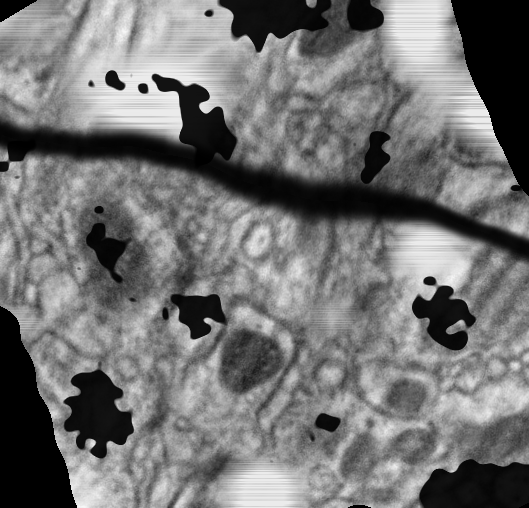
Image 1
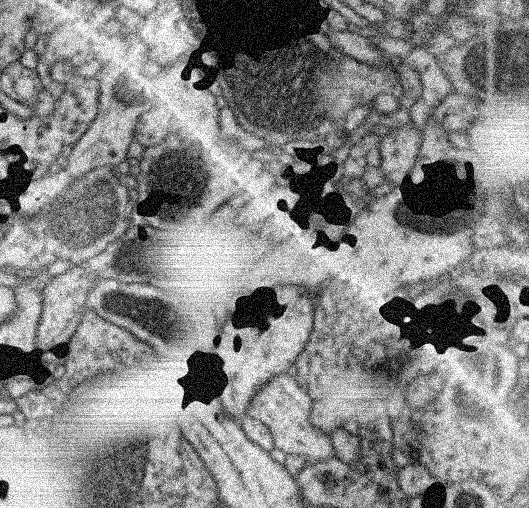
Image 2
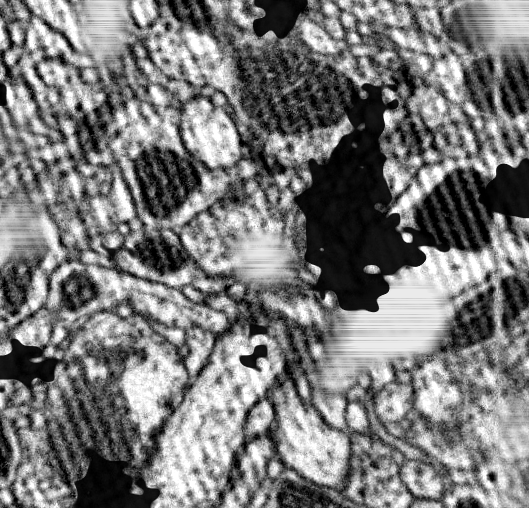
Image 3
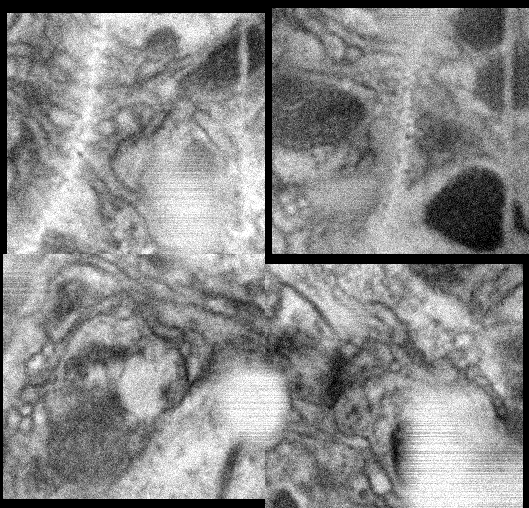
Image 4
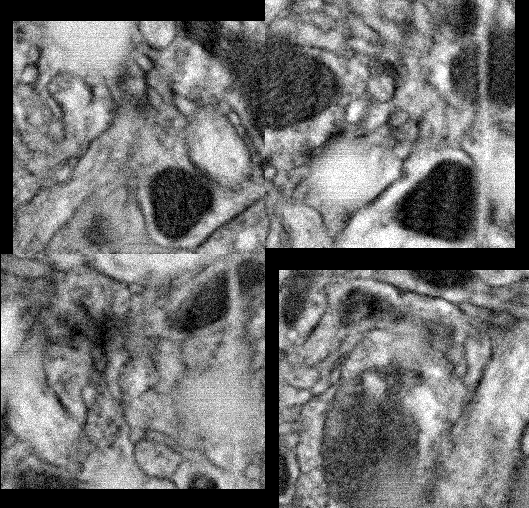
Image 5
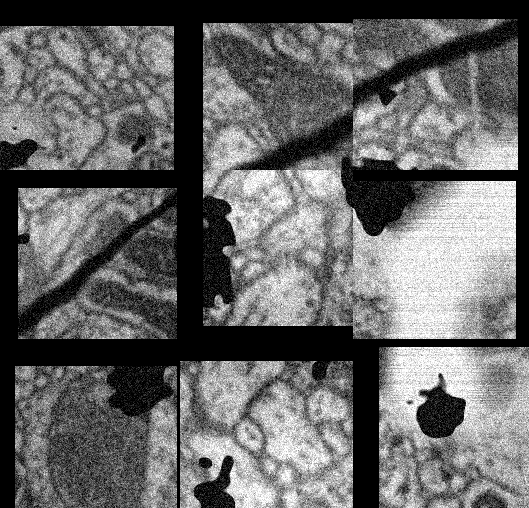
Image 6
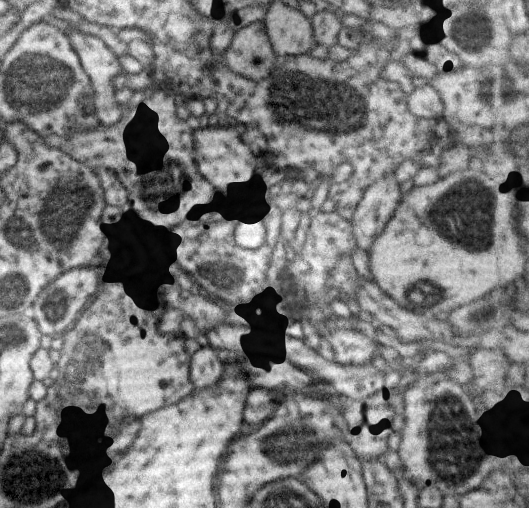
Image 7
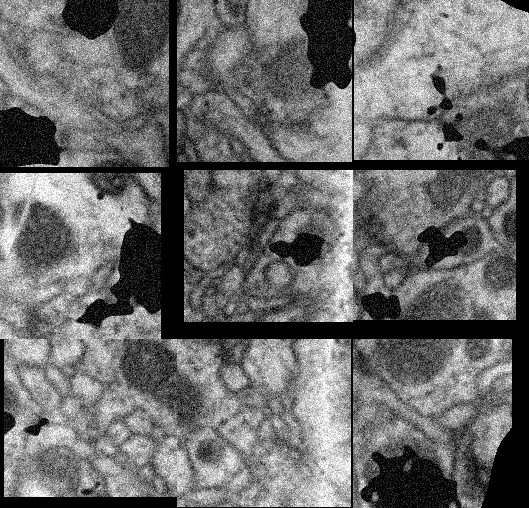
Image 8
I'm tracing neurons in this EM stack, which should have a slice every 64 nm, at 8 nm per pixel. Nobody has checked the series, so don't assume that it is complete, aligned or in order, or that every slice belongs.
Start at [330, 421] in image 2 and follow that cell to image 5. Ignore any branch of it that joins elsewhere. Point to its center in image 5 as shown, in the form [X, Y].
[63, 365]

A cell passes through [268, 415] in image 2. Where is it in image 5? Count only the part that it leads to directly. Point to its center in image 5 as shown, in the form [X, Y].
[34, 413]

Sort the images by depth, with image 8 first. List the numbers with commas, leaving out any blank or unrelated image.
8, 7, 1, 4, 3, 5, 6, 2

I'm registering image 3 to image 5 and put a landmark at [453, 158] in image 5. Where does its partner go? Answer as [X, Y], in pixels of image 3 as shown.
[468, 165]

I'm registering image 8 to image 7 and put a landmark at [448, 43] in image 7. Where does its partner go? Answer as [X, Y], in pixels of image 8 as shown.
[25, 395]

